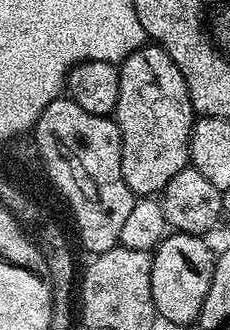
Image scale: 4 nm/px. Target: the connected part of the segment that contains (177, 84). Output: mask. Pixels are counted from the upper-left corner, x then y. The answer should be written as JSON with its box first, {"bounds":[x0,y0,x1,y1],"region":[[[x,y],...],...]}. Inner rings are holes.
{"bounds":[113,42,196,198],"region":[[[153,42],[128,54],[126,59],[121,61],[118,77],[120,94],[113,115],[116,117],[122,139],[120,174],[128,190],[132,190],[135,197],[154,198],[165,190],[168,182],[176,178],[176,174],[180,174],[180,170],[184,170],[191,163],[190,135],[194,129],[196,113],[190,101],[188,86],[184,82],[184,74],[180,74],[180,70],[174,65],[165,48]]]}

